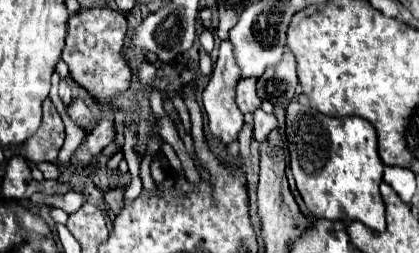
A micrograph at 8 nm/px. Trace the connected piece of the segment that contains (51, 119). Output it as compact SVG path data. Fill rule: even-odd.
M50 98L42 102L42 112L42 124L38 132L32 138L28 138L26 152L28 158L36 164L58 162L58 152L64 144L64 124Z

